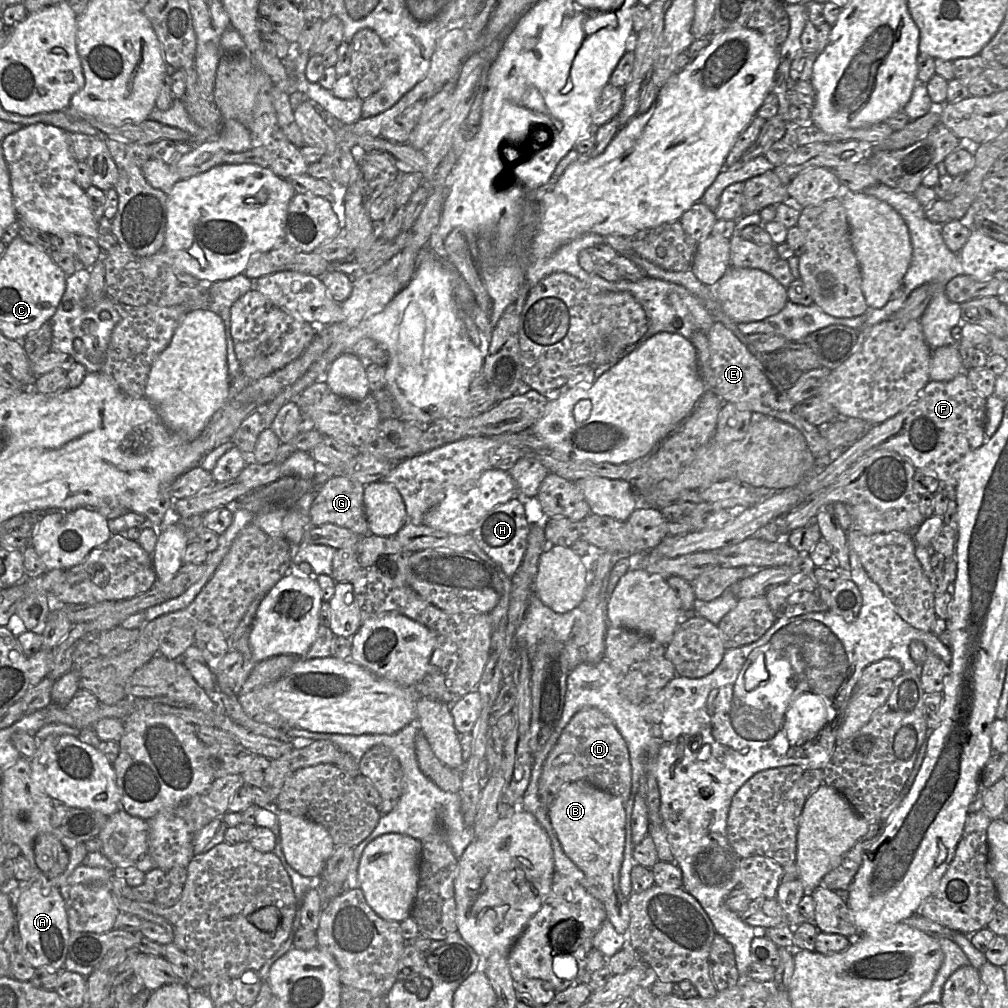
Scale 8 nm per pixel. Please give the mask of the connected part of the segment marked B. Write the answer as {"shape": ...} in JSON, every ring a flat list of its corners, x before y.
{"shape":[[578,780,562,787,548,813,565,853,602,893,607,918,618,933,627,934,630,921,628,897,620,889,620,869,626,838,623,802,587,781]]}

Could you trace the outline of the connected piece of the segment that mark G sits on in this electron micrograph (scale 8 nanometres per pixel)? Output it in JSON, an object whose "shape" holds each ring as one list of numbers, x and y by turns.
{"shape":[[337,474,318,488,310,510,311,526,334,524,365,536,369,533,364,485]]}

